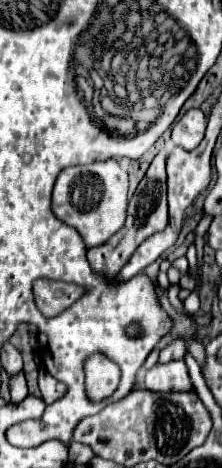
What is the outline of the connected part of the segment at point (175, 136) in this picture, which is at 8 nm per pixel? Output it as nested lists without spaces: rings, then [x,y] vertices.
[[[200,108],[184,112],[184,116],[172,128],[172,142],[184,150],[194,150],[204,138],[206,116]]]

